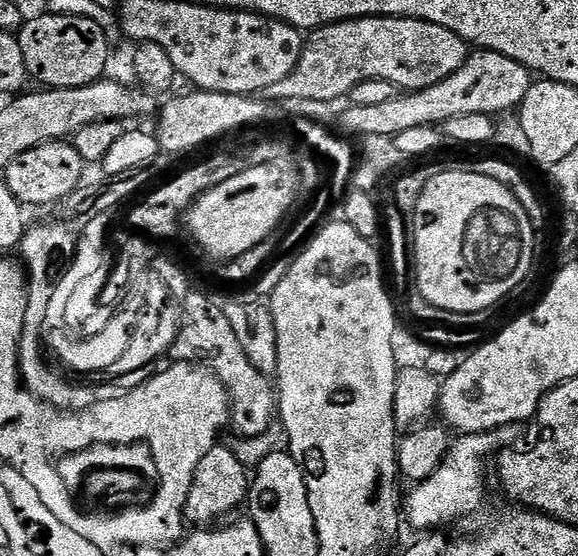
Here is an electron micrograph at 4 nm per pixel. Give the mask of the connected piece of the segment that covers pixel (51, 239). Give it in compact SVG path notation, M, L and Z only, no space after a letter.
M49 221L43 225L33 224L26 230L23 240L19 246L19 254L21 253L22 264L25 266L27 278L26 285L28 287L28 299L27 308L24 312L23 331L20 333L20 347L17 352L18 365L20 367L22 385L28 390L29 393L34 394L41 401L47 402L49 405L54 406L56 409L62 411L69 411L74 408L73 403L81 402L85 405L96 402L99 395L96 395L93 391L87 391L83 387L75 387L61 376L57 375L44 361L43 349L41 347L43 343L43 329L48 326L48 311L49 304L53 297L53 291L56 289L57 281L60 275L66 268L65 262L75 257L78 254L77 249L77 237L78 234L71 229L70 226L66 226L56 221Z

